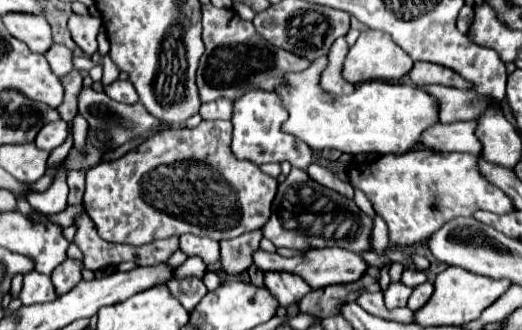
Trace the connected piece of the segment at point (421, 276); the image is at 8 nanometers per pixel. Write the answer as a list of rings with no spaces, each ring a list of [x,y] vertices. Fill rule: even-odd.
[[[406,269],[404,273],[402,273],[402,279],[400,279],[404,285],[408,285],[408,287],[414,287],[414,285],[420,285],[420,283],[424,283],[426,281],[426,273],[424,271],[420,271],[420,269]]]

